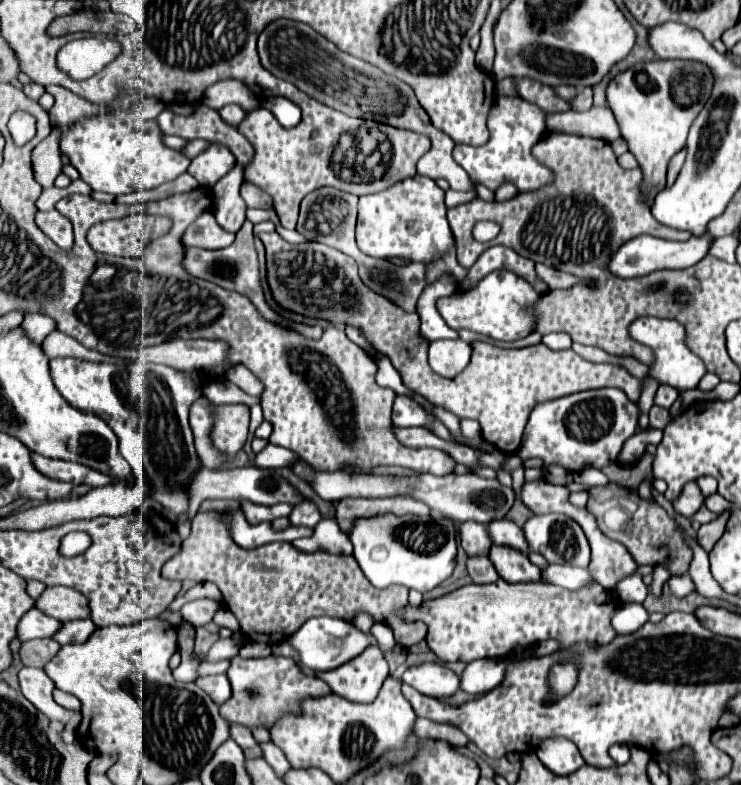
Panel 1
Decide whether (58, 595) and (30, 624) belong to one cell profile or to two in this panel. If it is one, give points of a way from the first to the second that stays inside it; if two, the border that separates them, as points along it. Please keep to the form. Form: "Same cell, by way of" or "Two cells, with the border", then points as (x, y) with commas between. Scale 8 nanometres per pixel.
Two cells, with the border (35, 607), (41, 610), (43, 614), (51, 616), (51, 618), (56, 618), (57, 620), (59, 620), (59, 622), (63, 623)

